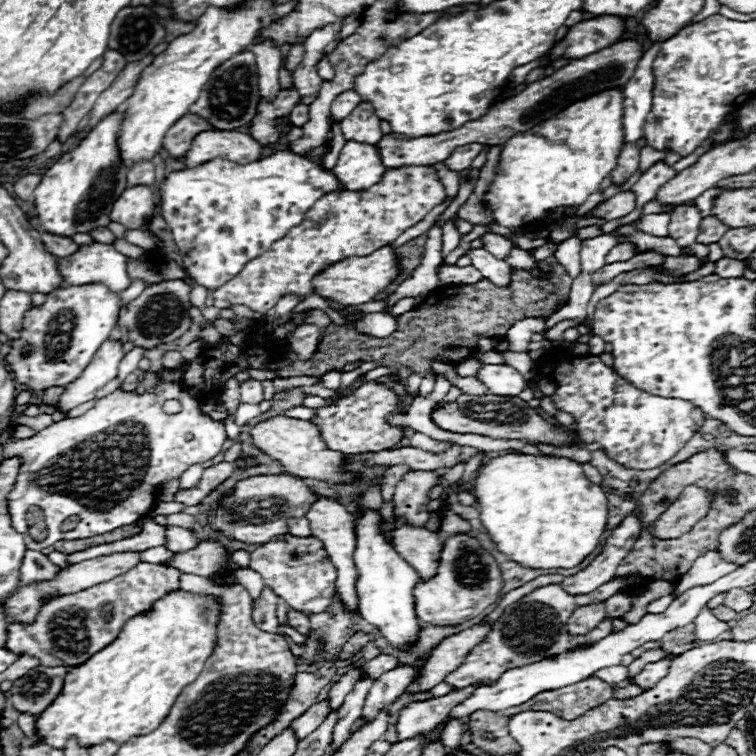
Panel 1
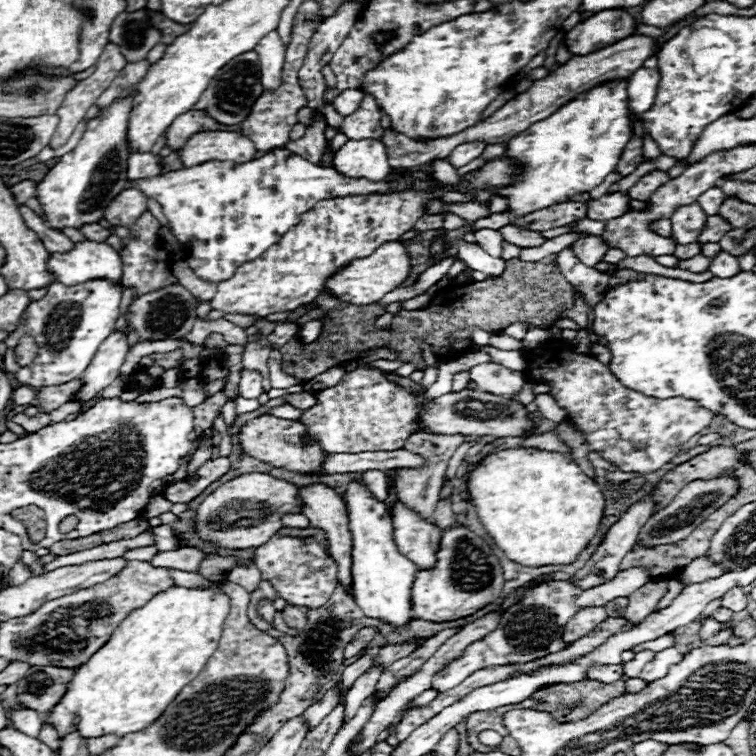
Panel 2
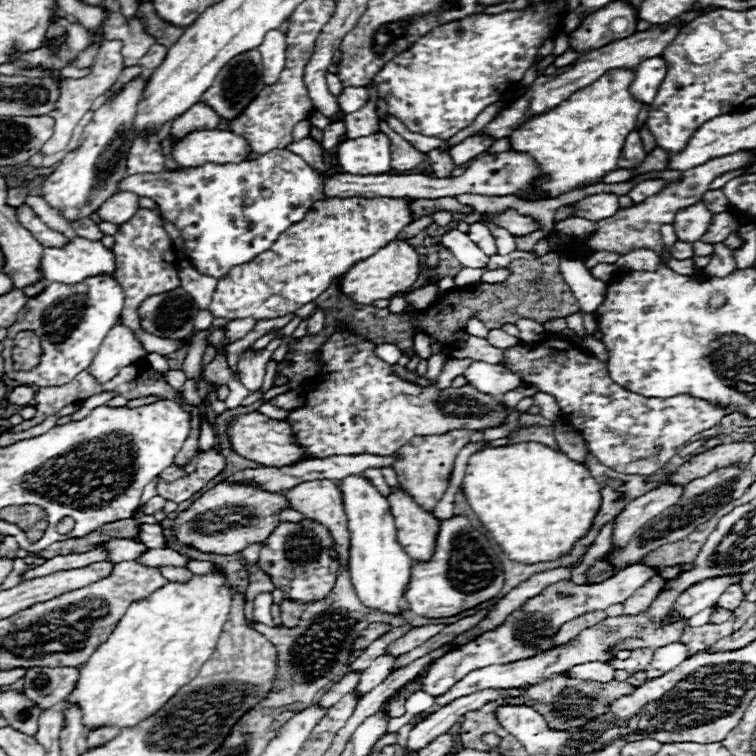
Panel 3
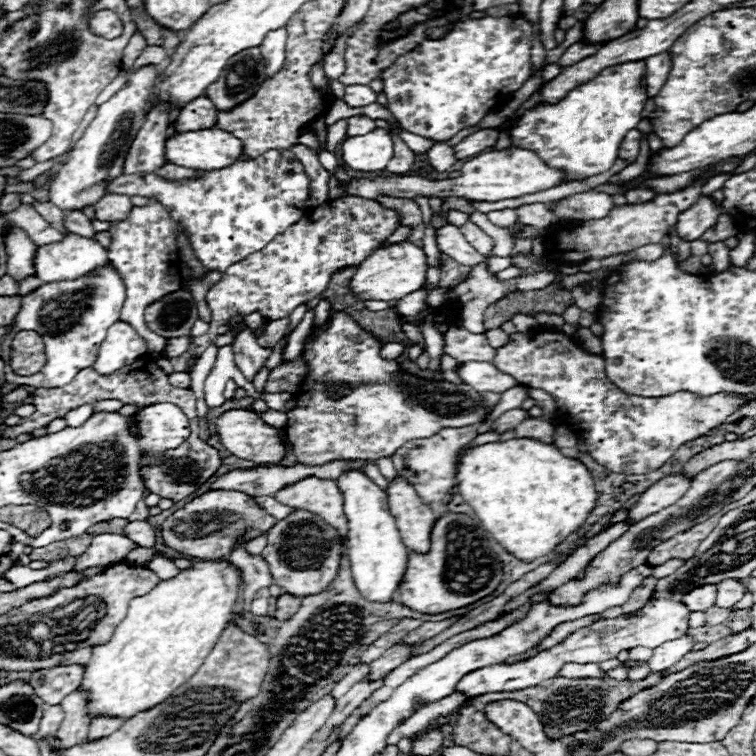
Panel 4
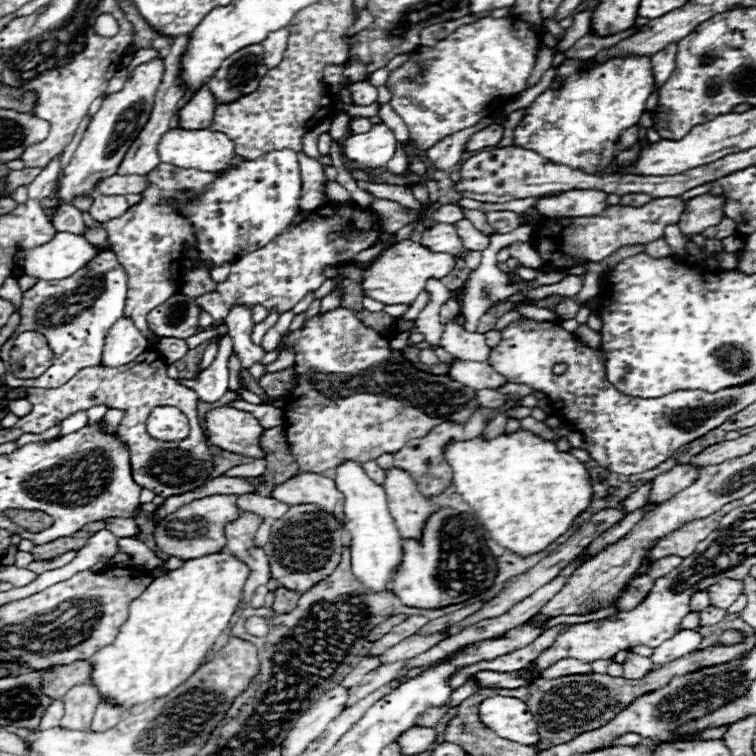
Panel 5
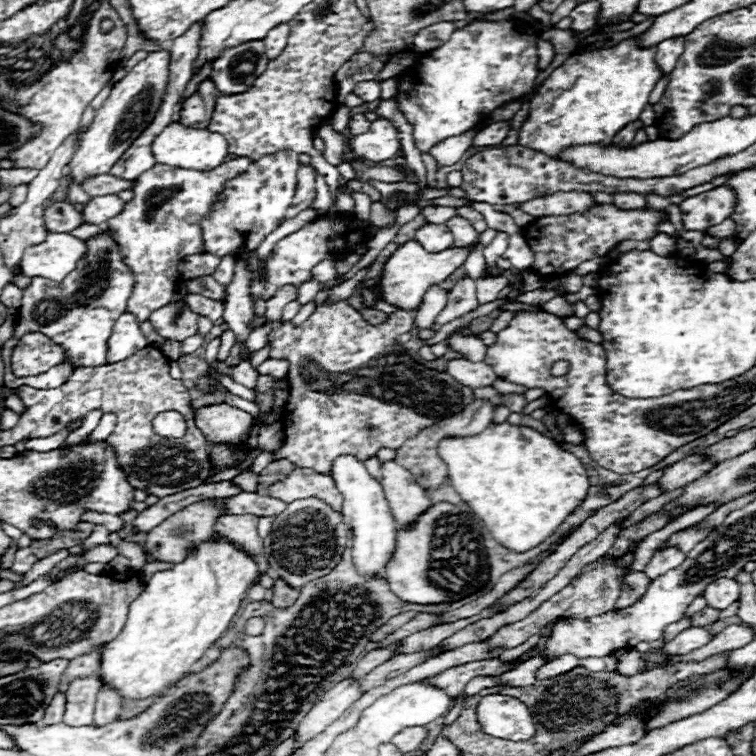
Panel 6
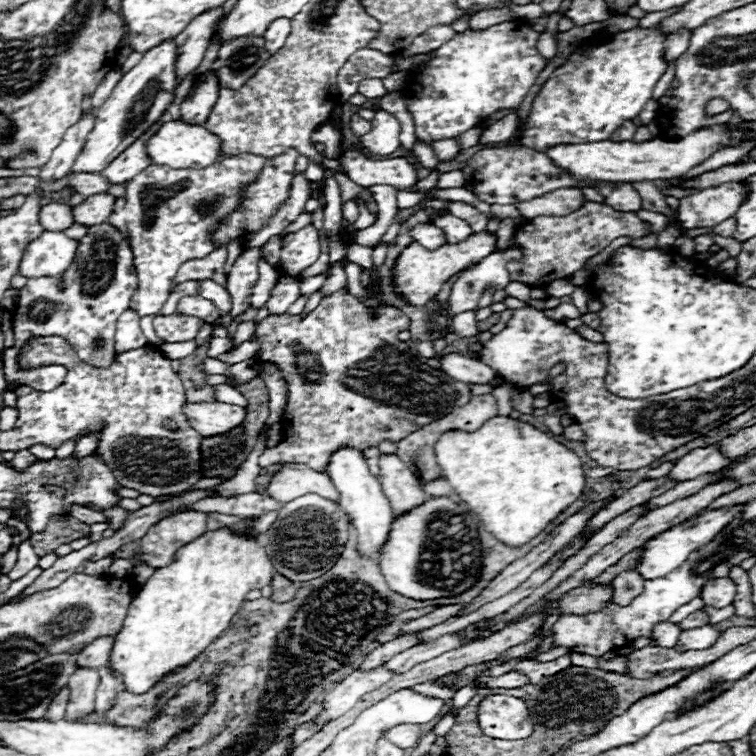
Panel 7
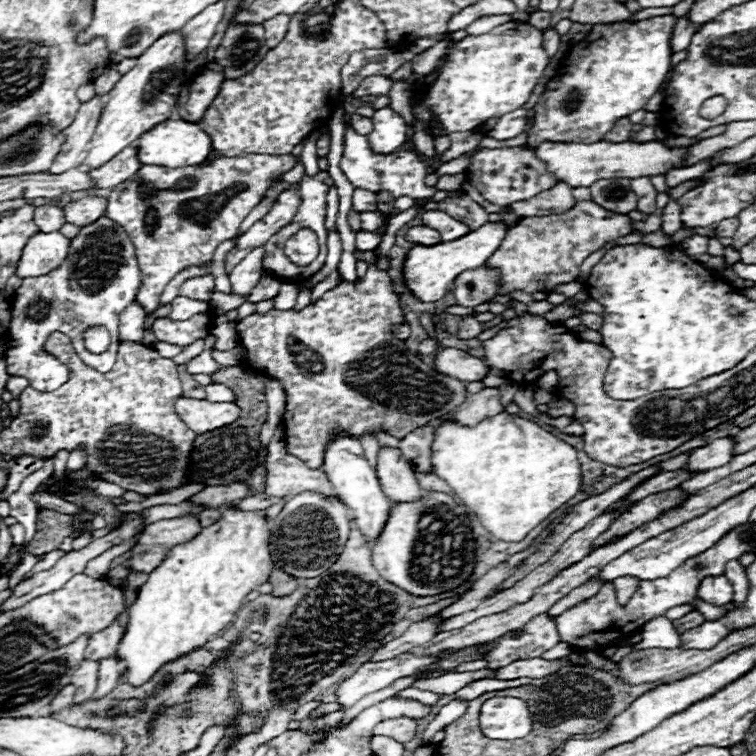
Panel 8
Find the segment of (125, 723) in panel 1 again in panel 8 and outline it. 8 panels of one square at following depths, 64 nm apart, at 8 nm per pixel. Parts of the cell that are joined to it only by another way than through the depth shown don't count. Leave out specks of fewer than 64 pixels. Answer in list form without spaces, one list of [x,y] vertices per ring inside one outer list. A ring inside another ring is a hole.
[[[224,508],[218,522],[204,528],[194,540],[172,548],[170,556],[166,556],[166,560],[148,574],[142,592],[130,606],[130,624],[118,646],[118,656],[126,662],[128,676],[134,686],[144,684],[164,662],[202,646],[212,634],[218,634],[232,622],[234,614],[244,604],[246,594],[268,582],[274,570],[268,538],[270,530],[264,512],[238,512],[236,508]]]

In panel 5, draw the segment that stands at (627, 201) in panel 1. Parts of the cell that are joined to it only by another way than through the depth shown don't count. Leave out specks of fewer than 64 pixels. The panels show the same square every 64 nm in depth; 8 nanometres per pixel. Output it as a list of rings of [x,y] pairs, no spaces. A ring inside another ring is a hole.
[[[560,192],[554,196],[544,196],[534,202],[534,210],[546,218],[560,216],[594,216],[606,208],[604,192]]]

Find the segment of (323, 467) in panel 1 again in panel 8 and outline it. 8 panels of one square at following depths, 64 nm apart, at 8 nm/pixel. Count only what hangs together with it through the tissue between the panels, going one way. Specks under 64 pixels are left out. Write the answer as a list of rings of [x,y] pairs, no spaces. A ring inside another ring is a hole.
[[[186,396],[176,400],[174,410],[178,412],[180,420],[184,420],[184,424],[196,434],[232,424],[240,416],[240,408],[232,402],[208,402]]]

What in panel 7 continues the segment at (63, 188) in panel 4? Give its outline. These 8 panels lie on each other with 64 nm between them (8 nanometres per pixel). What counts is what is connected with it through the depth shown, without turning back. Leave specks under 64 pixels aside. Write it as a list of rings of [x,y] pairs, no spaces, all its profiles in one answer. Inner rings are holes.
[[[168,40],[150,48],[144,58],[122,76],[110,98],[98,108],[96,124],[82,154],[76,158],[72,172],[102,172],[118,154],[122,154],[136,138],[156,124],[174,102],[176,92],[176,42]]]

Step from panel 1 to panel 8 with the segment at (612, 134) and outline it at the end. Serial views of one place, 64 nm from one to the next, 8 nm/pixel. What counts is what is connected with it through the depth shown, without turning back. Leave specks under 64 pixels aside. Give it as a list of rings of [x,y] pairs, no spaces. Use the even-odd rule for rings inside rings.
[[[654,16],[640,22],[610,22],[594,24],[592,32],[568,50],[564,64],[556,70],[554,78],[546,84],[540,102],[534,106],[534,124],[528,130],[528,144],[538,146],[540,142],[600,142],[602,136],[614,126],[618,118],[630,116],[632,112],[646,106],[662,84],[670,60],[672,60],[672,32],[676,16]]]

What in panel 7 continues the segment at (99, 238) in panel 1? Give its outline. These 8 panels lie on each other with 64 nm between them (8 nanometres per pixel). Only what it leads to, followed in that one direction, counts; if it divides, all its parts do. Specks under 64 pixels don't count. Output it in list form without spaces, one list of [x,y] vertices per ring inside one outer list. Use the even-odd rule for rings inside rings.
[[[58,202],[42,206],[40,214],[38,214],[38,220],[40,220],[42,228],[48,230],[48,232],[64,230],[64,228],[68,228],[68,226],[74,224],[70,206],[68,204],[58,204]]]

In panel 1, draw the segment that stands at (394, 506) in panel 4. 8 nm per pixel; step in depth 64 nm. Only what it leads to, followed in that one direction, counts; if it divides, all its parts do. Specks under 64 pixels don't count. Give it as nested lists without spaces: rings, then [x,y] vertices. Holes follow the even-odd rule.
[[[398,520],[392,530],[392,544],[396,552],[414,566],[422,580],[432,578],[438,570],[438,554],[442,552],[440,532],[424,526],[410,526],[406,520]]]

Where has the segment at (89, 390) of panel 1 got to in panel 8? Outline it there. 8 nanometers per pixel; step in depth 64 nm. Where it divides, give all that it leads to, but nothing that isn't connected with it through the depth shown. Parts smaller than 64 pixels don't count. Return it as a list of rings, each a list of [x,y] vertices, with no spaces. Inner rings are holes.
[[[134,300],[130,304],[130,308],[126,308],[126,312],[122,312],[122,316],[120,316],[120,324],[118,324],[120,340],[142,342],[142,328],[144,328],[146,316],[148,316],[146,310]]]

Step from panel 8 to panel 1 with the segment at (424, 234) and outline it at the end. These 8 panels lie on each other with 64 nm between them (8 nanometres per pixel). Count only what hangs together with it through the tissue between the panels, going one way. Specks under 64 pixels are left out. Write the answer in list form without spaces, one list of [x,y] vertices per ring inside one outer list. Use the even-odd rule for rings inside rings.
[[[470,248],[466,256],[472,260],[472,266],[482,272],[484,278],[492,280],[496,286],[506,286],[510,282],[510,266],[506,260],[494,258],[484,248]]]

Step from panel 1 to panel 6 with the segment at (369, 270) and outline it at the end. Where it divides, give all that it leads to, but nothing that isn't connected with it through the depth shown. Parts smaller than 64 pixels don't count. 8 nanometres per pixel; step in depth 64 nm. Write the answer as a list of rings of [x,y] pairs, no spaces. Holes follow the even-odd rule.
[[[410,240],[402,244],[386,262],[382,282],[380,282],[380,294],[388,304],[400,306],[400,308],[418,308],[424,300],[424,294],[432,286],[440,286],[456,268],[464,264],[468,254],[474,248],[446,248],[446,252],[426,252],[418,242]]]

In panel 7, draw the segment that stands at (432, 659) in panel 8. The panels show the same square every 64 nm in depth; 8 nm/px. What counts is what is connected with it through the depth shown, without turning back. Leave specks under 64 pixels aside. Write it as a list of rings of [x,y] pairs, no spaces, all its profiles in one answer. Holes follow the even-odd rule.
[[[378,666],[372,670],[354,670],[350,676],[346,676],[342,682],[338,682],[324,698],[326,712],[320,714],[316,720],[328,720],[338,718],[344,712],[348,712],[356,700],[360,700],[364,694],[380,688],[388,680],[394,678],[394,672],[386,666]]]

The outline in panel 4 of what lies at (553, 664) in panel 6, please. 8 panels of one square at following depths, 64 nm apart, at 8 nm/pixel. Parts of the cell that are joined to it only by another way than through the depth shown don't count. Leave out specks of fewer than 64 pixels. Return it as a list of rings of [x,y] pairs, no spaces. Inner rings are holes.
[[[564,664],[562,672],[558,676],[566,678],[594,678],[594,676],[604,676],[598,668],[598,664]]]

